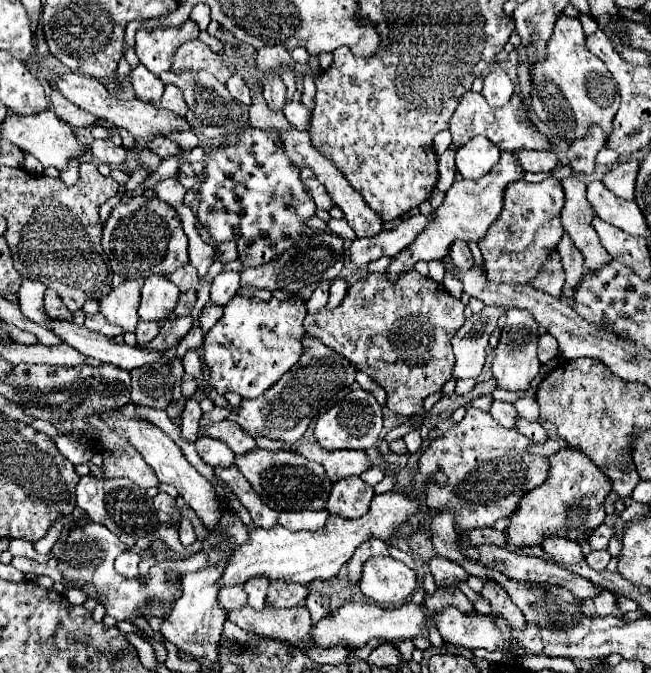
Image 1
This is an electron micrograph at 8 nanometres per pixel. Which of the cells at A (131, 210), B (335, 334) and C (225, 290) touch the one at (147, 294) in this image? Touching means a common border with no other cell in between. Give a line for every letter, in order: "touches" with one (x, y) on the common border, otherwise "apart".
A: touches (154, 274)
B: apart
C: apart

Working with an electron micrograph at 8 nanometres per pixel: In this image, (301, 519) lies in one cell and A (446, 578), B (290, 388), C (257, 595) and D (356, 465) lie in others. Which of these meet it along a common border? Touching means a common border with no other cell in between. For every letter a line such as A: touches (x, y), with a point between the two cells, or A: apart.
A: apart
B: apart
C: apart
D: apart

